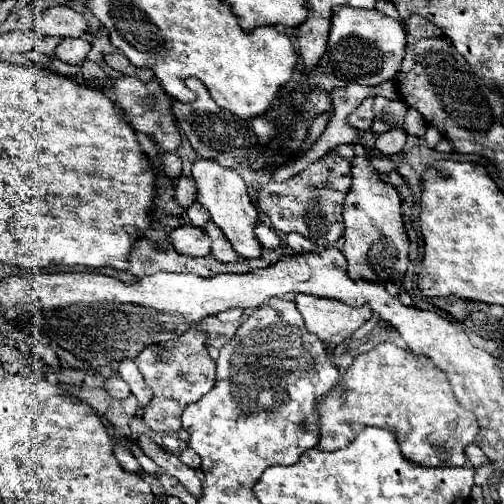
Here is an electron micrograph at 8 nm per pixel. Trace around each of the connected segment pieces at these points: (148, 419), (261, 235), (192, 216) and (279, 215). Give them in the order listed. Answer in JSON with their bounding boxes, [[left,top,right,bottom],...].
[[136,325,216,433],[256,223,280,249],[188,201,210,227],[256,153,352,249]]

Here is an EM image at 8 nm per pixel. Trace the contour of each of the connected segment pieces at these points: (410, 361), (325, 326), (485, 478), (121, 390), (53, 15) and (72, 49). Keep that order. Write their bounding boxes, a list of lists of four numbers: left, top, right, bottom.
[[316,343,478,467],[296,295,372,345],[474,463,494,485],[104,377,130,401],[32,5,88,37],[56,39,90,65]]

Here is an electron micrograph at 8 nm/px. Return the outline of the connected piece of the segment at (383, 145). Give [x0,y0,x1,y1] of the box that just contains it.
[374,129,408,157]

